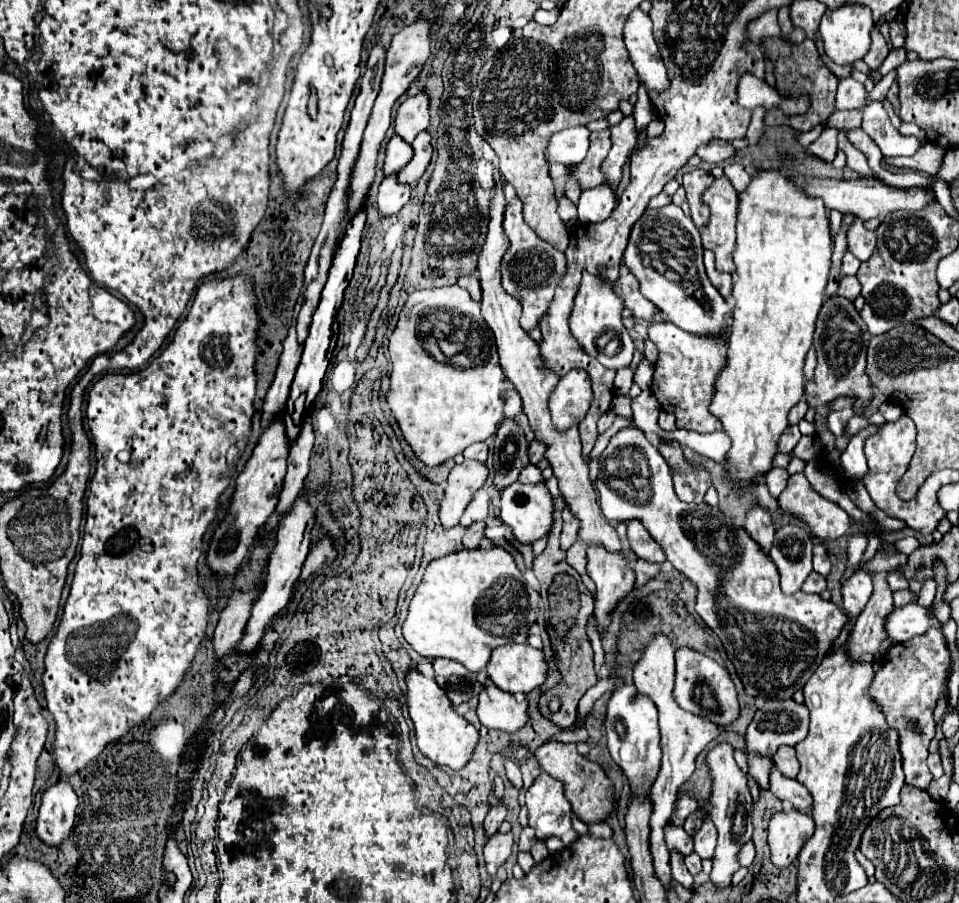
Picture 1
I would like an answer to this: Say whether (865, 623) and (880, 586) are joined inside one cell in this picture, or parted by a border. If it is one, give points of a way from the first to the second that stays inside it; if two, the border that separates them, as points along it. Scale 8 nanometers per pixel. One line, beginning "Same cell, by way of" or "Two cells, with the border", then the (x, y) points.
Same cell, by way of (877, 606)

